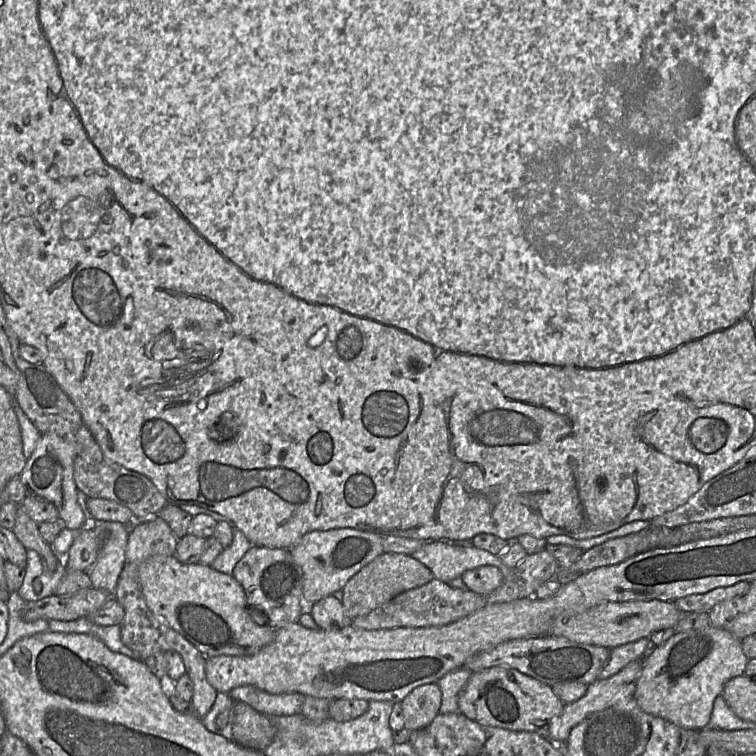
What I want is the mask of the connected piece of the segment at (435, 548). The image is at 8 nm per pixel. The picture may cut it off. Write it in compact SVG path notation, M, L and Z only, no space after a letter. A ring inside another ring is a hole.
M427 541L411 556L430 569L435 579L449 584L460 579L466 571L485 565L497 567L503 577L512 569L505 566L498 556L475 548L471 543Z

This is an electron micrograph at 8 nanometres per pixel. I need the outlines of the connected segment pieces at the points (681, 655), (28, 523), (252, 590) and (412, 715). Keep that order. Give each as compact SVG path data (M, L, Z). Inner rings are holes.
M712 624L699 629L674 631L665 643L649 650L636 683L634 697L639 707L648 714L683 729L704 730L710 725L715 699L723 693L727 681L745 674L749 659L743 652L741 640Z
M22 506L17 508L16 521L12 531L26 549L39 553L45 570L55 571L57 569L58 559L50 544L40 536L38 524L29 517Z
M252 545L235 565L232 577L243 587L248 605L267 615L268 625L279 628L288 623L298 623L304 611L309 613L302 596L302 573L289 550Z
M425 684L411 691L401 702L405 726L411 731L427 727L440 712L442 692L437 684Z

